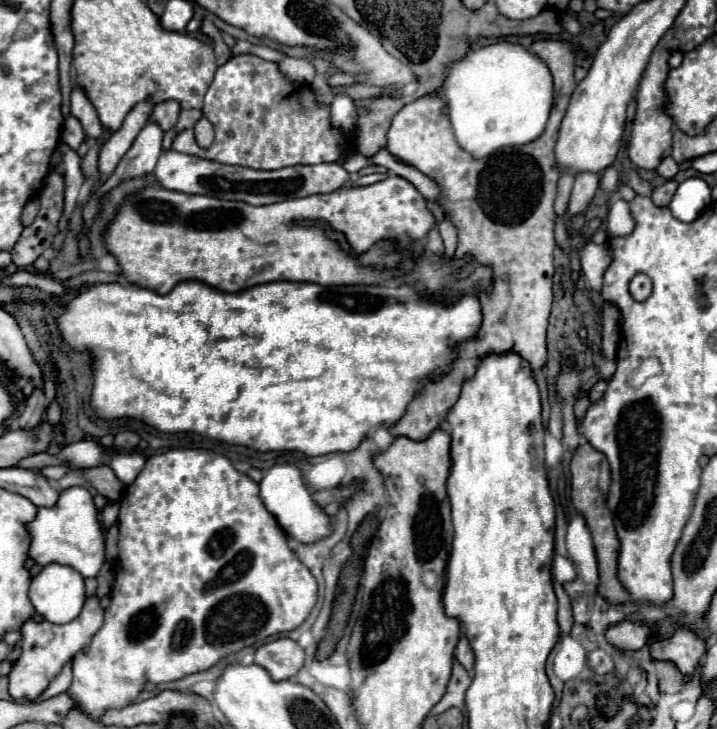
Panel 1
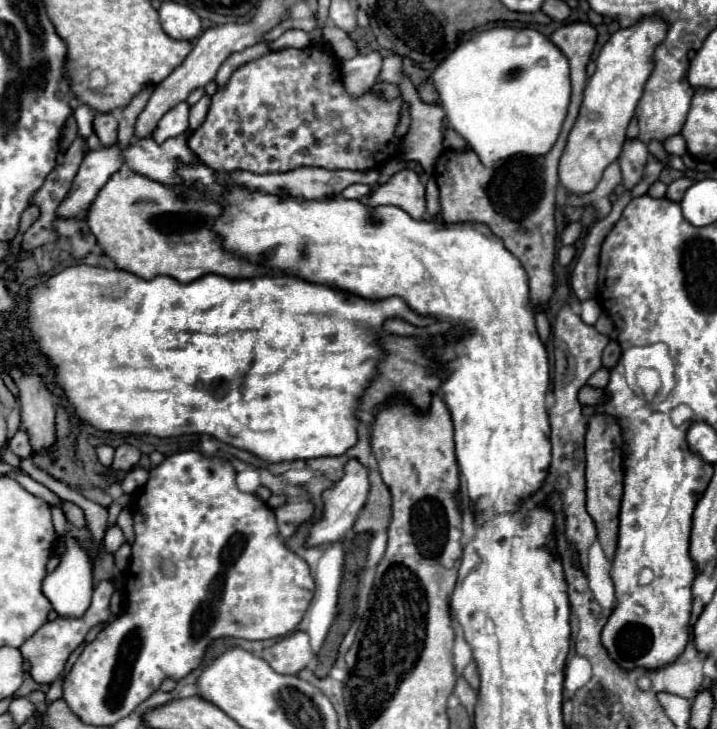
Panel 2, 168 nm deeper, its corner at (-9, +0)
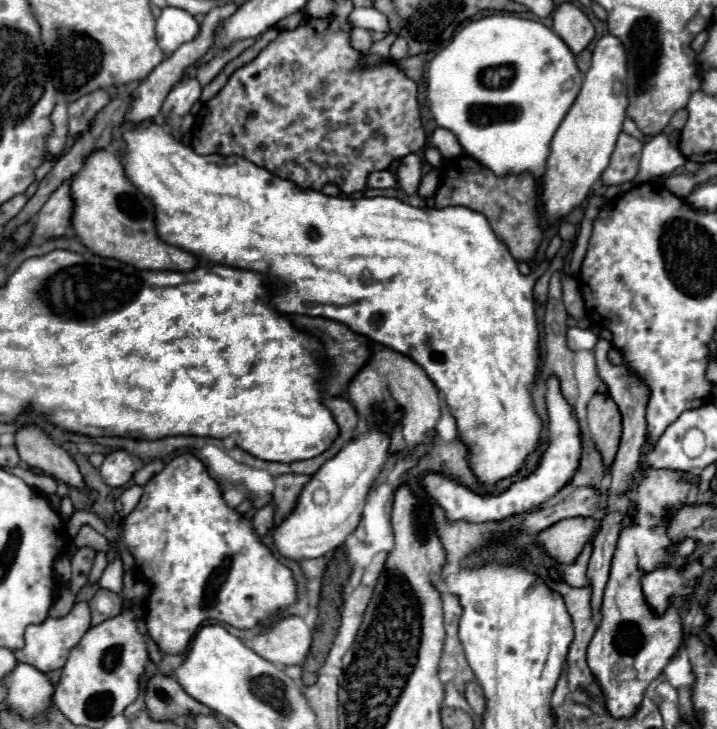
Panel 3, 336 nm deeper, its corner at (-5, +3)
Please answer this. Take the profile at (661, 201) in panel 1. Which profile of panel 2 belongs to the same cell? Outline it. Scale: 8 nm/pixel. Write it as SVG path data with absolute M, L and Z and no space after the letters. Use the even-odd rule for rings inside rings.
M681 177L681 179L675 179L669 187L667 187L667 199L671 199L671 201L679 201L681 197L683 197L683 193L687 191L687 187L691 187L691 179L685 179L685 177Z

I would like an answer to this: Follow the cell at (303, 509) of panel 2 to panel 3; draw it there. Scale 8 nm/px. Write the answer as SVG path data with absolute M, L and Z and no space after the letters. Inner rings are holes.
M267 504L267 506L259 508L259 510L253 514L251 524L253 524L253 528L255 528L255 532L257 532L259 536L265 536L265 534L273 528L273 512L275 512L273 504Z

